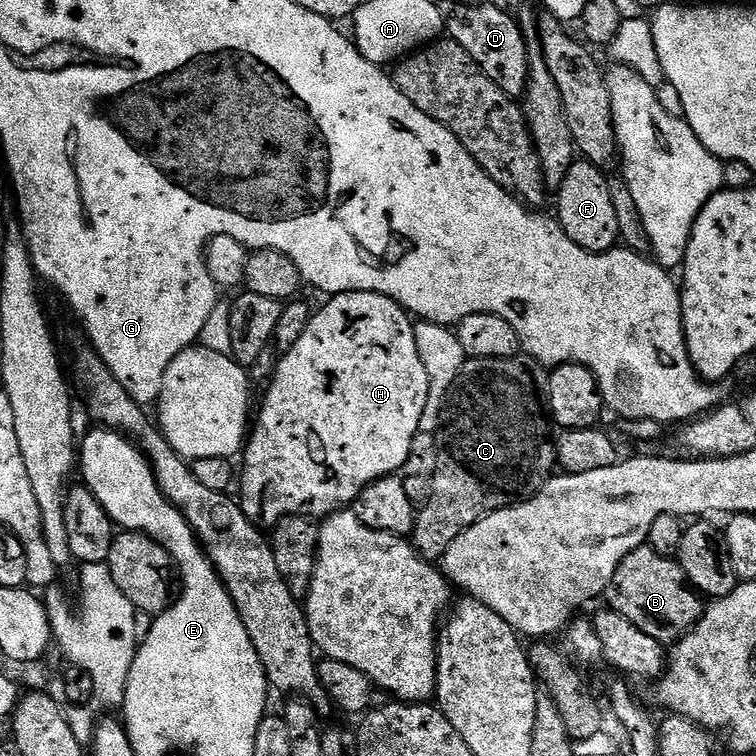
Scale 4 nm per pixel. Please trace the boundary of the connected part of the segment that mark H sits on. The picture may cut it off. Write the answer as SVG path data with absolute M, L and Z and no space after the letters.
M342 292L331 297L332 300L325 308L320 308L311 313L306 330L302 334L302 338L298 338L298 342L294 342L294 346L289 352L283 353L279 357L276 370L272 374L270 383L267 385L268 393L264 396L264 405L260 408L260 413L255 413L254 423L250 428L250 435L247 437L246 443L242 449L242 461L244 460L244 469L241 467L238 472L238 492L240 488L240 496L238 495L238 503L240 509L246 514L246 518L250 518L250 522L254 522L258 526L275 526L281 524L288 516L306 516L309 518L327 518L333 516L335 512L345 511L349 506L355 505L358 494L362 494L362 490L366 490L366 486L370 486L376 480L381 480L384 476L391 476L399 473L403 469L406 458L410 458L410 446L412 440L420 433L420 423L422 422L422 414L426 410L426 402L430 394L430 378L426 374L426 366L422 366L422 358L418 358L418 342L416 341L416 324L410 313L403 308L398 302L394 302L388 296L383 296L377 292Z

